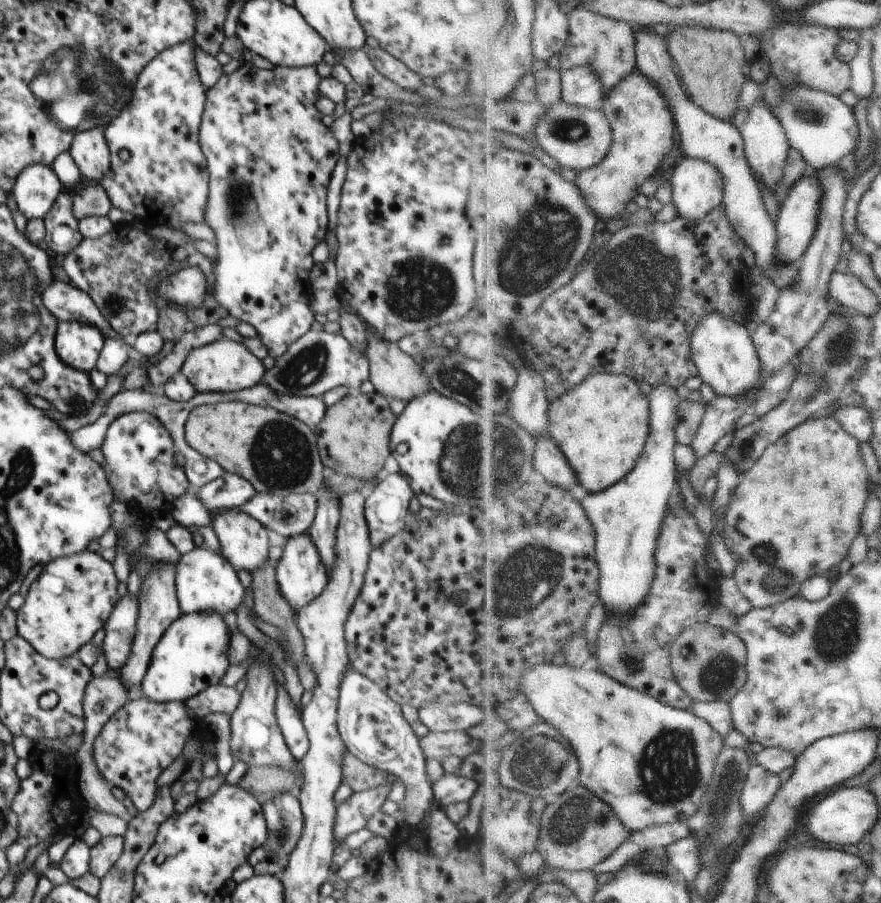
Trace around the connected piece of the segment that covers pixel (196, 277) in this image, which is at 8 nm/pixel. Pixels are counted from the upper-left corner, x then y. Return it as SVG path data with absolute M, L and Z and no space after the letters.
M183 268L175 274L170 274L166 280L160 282L158 295L170 302L185 306L190 310L198 310L204 306L204 292L206 282L200 268Z

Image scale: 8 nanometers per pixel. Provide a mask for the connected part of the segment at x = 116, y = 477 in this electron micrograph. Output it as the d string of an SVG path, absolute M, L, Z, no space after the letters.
M129 412L116 417L116 420L113 420L112 424L108 426L104 442L100 446L104 456L101 466L106 473L112 492L114 492L114 501L126 504L126 508L129 508L131 513L144 519L154 516L154 512L157 512L160 516L171 513L174 500L190 488L184 469L176 464L174 447L170 433L152 414L148 414L148 412Z

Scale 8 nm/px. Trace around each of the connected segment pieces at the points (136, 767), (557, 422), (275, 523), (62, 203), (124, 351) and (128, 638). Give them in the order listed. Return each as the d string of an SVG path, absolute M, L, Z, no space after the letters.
M146 696L129 700L106 722L96 736L92 754L94 764L112 787L120 788L139 813L149 809L157 795L157 779L186 746L186 741L197 732L197 723L203 721L185 702L152 702Z
M598 373L551 404L550 435L566 453L589 494L606 492L628 478L653 435L653 405L638 380L627 374Z
M257 492L239 510L258 520L262 526L282 534L298 536L308 532L316 518L317 497L308 493L285 497Z
M64 189L63 192L58 194L58 198L52 204L52 208L48 210L46 216L43 216L45 224L44 242L48 244L48 248L54 250L54 252L58 252L60 247L58 248L54 243L54 230L58 226L68 226L68 228L72 228L74 231L77 229L77 221L73 213L73 200Z
M120 336L105 337L104 339L104 346L100 351L95 369L106 376L112 376L128 367L132 347L126 344Z
M126 594L119 596L114 604L110 618L104 624L105 637L103 640L104 658L108 669L119 671L132 652L132 643L136 636L139 604L136 597Z

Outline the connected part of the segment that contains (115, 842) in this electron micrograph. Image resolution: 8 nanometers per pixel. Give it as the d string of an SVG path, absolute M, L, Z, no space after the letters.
M122 836L100 838L100 842L90 849L89 871L101 879L116 864L123 850Z

